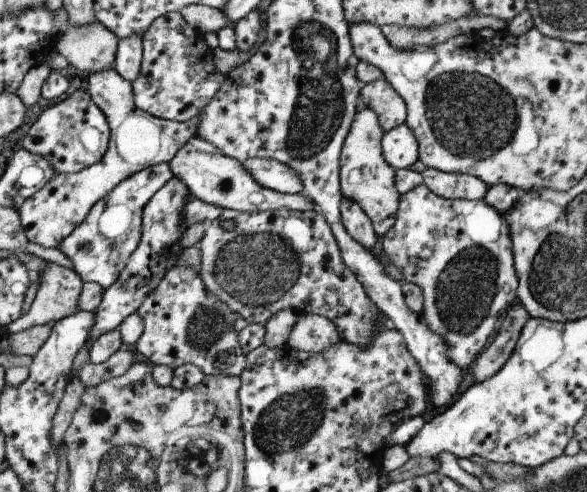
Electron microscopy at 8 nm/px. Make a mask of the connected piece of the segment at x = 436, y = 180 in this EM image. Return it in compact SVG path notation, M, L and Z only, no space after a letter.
M423 168L420 172L423 184L435 196L444 199L481 200L487 192L487 185L479 178L468 174L446 173L432 168Z

